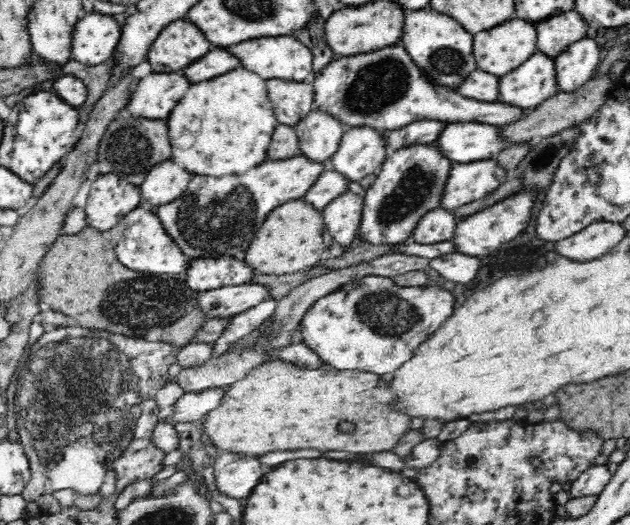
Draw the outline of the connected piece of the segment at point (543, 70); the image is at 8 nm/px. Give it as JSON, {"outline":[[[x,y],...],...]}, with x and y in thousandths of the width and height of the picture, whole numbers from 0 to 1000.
{"outline":[[[851,97],[832,122],[794,147],[790,190],[841,208],[886,177],[883,112]]]}

